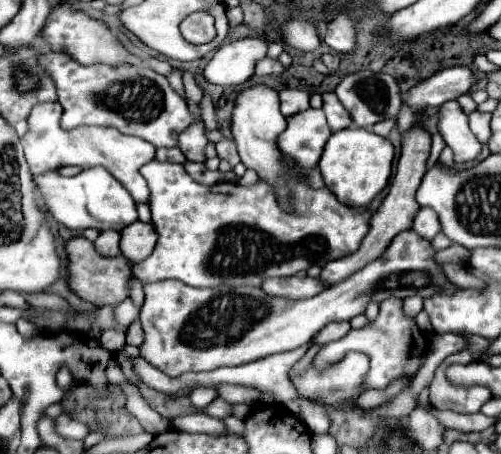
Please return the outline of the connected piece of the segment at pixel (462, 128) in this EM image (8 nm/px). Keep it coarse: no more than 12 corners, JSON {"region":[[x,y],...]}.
{"region":[[455,100],[439,108],[437,128],[457,164],[473,162],[483,144]]}

